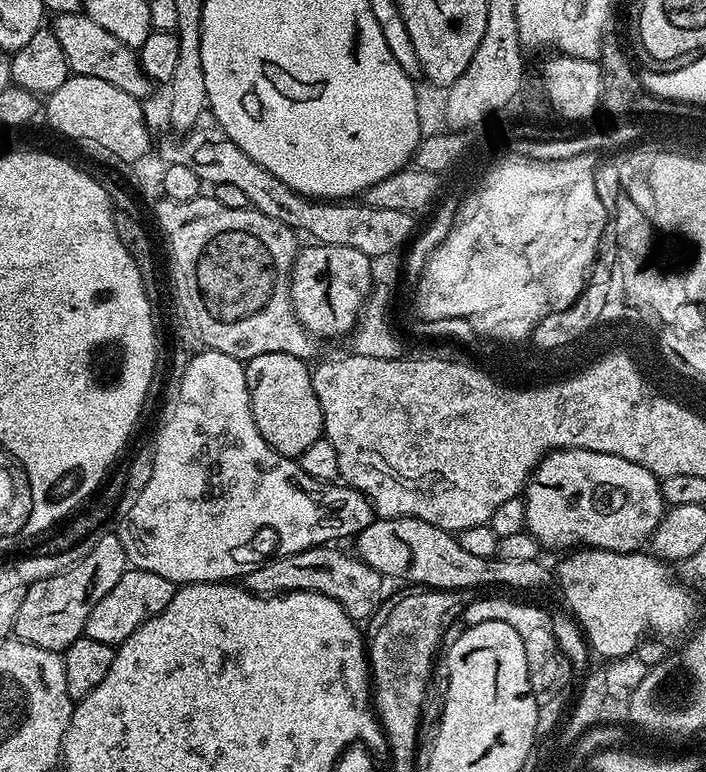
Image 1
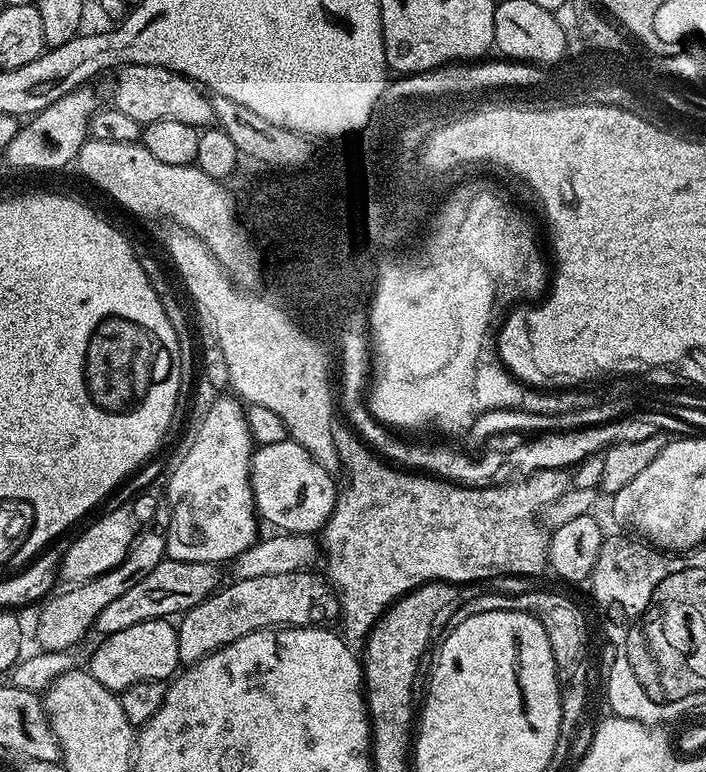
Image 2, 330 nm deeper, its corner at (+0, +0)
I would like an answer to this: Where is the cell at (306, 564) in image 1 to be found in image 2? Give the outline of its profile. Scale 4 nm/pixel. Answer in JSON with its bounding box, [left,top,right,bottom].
[176,572,340,665]

